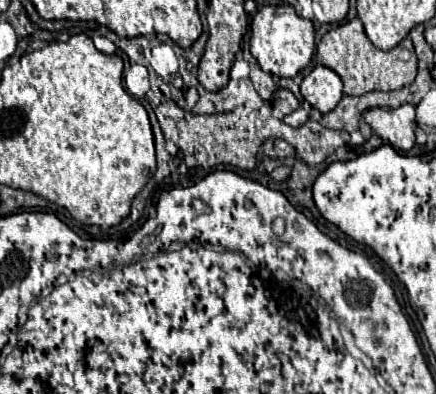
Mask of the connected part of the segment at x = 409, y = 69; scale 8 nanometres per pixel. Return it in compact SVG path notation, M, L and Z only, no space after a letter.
M353 19L333 27L317 45L317 63L333 69L345 85L345 95L365 95L369 91L393 91L413 83L417 75L417 57L411 39L403 39L391 51L377 49L363 29L361 19Z

